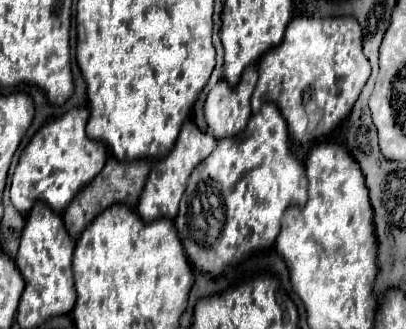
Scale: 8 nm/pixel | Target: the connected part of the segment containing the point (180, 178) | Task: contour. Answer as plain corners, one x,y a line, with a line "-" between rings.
193,120
183,124
173,150
165,158
157,160
151,168
149,180
143,188
143,194
141,194
141,200
139,200
139,206
137,206
137,214
141,216
143,222
153,222
157,218
171,218
173,220
177,216
179,202
181,202
181,196
185,192
189,174
193,172
193,168
199,162
203,162
213,152
215,146
217,146
217,140
213,138
213,134
199,130

